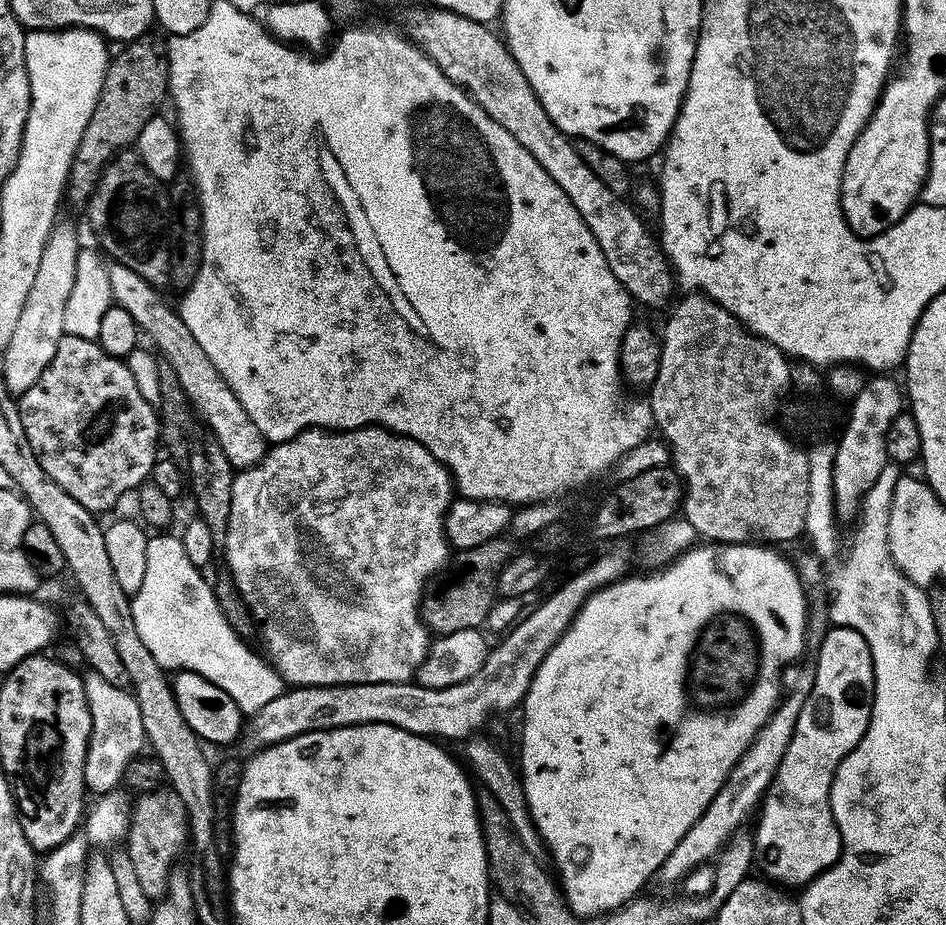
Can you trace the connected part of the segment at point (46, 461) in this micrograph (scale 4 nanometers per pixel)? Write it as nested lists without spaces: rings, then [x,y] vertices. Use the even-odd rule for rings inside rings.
[[[65,334],[58,342],[58,350],[54,350],[50,366],[42,370],[42,378],[30,390],[19,393],[18,403],[30,450],[34,450],[42,470],[88,512],[101,514],[114,507],[120,496],[139,489],[151,477],[158,461],[156,448],[158,452],[161,447],[157,409],[142,398],[127,363],[121,357],[106,354],[97,341]]]

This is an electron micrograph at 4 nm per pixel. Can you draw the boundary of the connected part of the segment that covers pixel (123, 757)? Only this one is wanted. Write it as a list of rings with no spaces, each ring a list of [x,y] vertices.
[[[94,671],[87,675],[83,677],[84,694],[90,708],[92,729],[84,763],[84,786],[89,793],[96,792],[97,797],[102,797],[121,787],[127,764],[145,751],[146,741],[142,714],[131,691],[111,685]]]

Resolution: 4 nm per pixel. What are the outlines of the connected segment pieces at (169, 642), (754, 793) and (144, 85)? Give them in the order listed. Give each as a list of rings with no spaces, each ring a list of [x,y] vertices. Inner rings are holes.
[[[149,535],[146,542],[146,574],[142,577],[142,586],[131,597],[134,626],[138,626],[138,638],[150,654],[154,654],[154,662],[173,673],[193,672],[218,686],[218,690],[226,690],[230,698],[240,707],[241,713],[251,714],[262,710],[278,694],[286,691],[284,679],[261,656],[255,656],[244,645],[245,637],[230,626],[230,622],[222,614],[220,603],[216,600],[213,585],[208,584],[205,573],[186,558],[186,546],[182,546],[179,535]]]
[[[804,663],[789,664],[785,668],[782,677],[782,695],[776,712],[770,714],[762,730],[758,730],[754,742],[742,754],[742,758],[738,758],[732,773],[719,788],[718,794],[711,800],[710,806],[703,812],[699,821],[686,832],[670,857],[663,862],[658,873],[659,880],[672,884],[706,860],[711,861],[733,834],[743,827],[742,822],[748,814],[757,809],[776,776],[778,766],[782,762],[782,754],[786,754],[786,746],[790,746],[790,738],[794,738],[794,726],[798,722],[798,714],[814,686],[815,667],[811,663]]]
[[[141,38],[123,45],[120,53],[113,55],[108,61],[108,69],[102,82],[102,90],[98,94],[98,102],[94,106],[94,114],[90,114],[90,122],[86,122],[86,130],[82,134],[82,142],[76,151],[76,157],[72,159],[72,169],[68,175],[67,199],[72,199],[80,206],[87,205],[92,191],[96,189],[96,183],[100,181],[100,175],[104,168],[112,161],[117,152],[131,149],[136,143],[138,134],[142,134],[142,126],[150,122],[161,111],[160,103],[165,103],[168,91],[168,61],[152,44],[147,44],[147,39]]]

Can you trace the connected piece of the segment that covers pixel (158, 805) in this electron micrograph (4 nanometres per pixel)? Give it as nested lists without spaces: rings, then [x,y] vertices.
[[[161,786],[153,792],[146,792],[135,797],[132,806],[132,815],[128,822],[126,849],[140,881],[143,892],[153,900],[161,899],[168,889],[168,878],[171,876],[174,865],[172,862],[179,854],[183,844],[189,839],[188,814],[183,802],[168,786]]]

